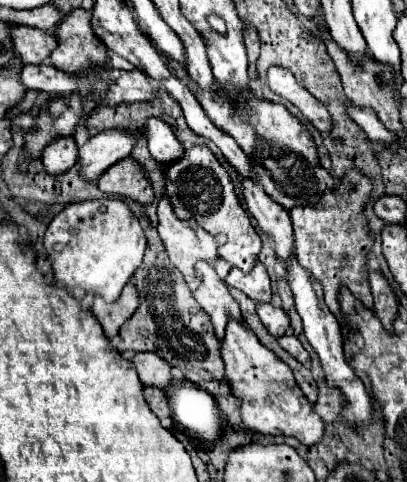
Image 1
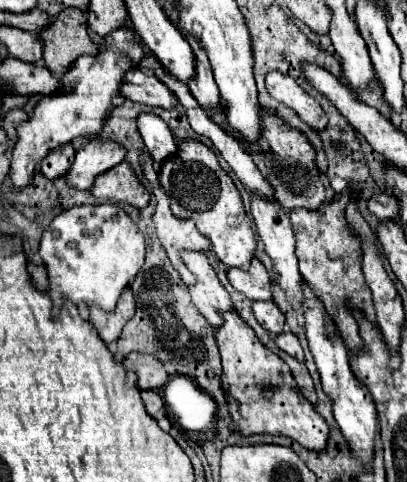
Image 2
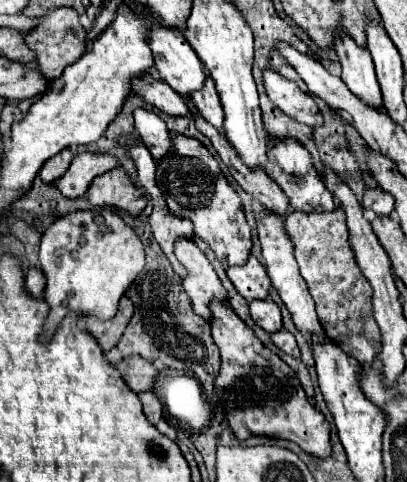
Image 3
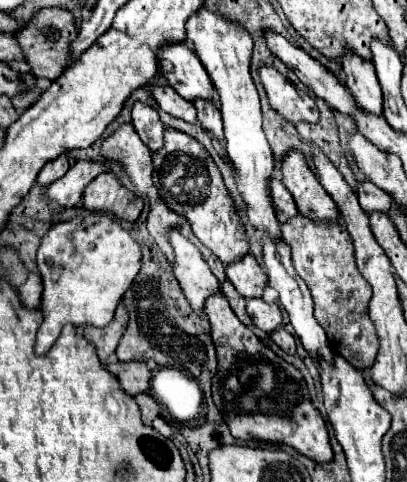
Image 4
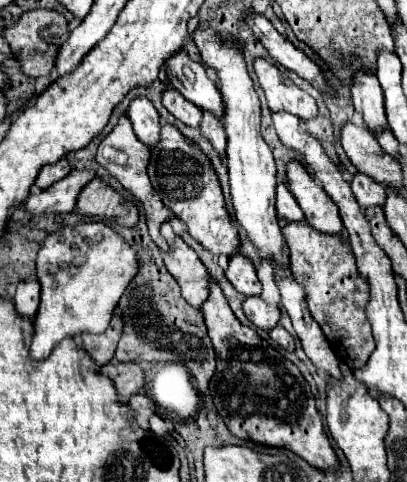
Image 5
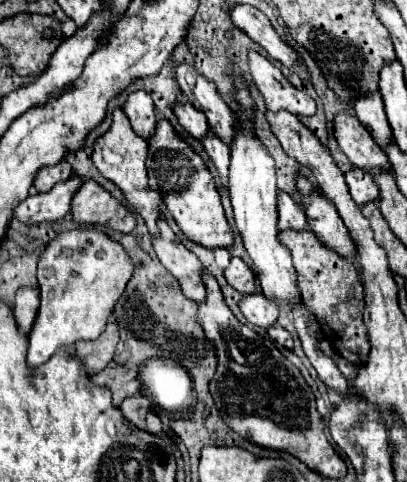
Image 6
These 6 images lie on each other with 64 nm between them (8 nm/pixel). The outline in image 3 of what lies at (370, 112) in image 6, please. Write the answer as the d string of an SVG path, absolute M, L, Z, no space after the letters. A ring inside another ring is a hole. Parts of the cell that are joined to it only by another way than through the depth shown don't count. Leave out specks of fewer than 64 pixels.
M336 36L334 50L338 54L338 60L342 64L342 82L366 104L380 108L382 106L382 92L372 68L372 58L370 52L356 44L352 36Z

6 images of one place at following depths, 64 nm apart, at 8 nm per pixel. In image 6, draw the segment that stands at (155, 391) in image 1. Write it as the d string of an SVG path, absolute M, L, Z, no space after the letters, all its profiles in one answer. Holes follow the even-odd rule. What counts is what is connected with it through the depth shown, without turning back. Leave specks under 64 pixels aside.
M132 396L132 398L126 398L120 406L120 410L124 412L124 416L136 424L138 428L146 428L146 414L150 412L150 400L146 396Z

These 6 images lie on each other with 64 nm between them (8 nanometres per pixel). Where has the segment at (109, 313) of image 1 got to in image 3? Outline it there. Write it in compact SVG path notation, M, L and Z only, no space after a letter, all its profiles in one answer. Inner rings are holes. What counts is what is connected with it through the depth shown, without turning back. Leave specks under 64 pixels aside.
M122 296L118 312L112 320L96 320L96 316L88 316L86 330L98 340L98 344L104 348L104 352L108 352L110 348L114 348L118 344L130 318L132 318L132 302L128 300L128 296Z

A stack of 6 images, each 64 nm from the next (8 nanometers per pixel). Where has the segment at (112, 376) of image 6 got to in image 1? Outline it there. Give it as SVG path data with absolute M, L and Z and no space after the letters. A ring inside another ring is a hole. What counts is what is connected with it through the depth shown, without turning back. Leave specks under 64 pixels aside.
M140 352L132 358L132 364L136 366L138 370L138 376L140 376L140 382L144 386L156 386L156 388L162 388L166 390L174 378L172 378L172 368L166 360L162 360L160 356L156 356L154 352Z

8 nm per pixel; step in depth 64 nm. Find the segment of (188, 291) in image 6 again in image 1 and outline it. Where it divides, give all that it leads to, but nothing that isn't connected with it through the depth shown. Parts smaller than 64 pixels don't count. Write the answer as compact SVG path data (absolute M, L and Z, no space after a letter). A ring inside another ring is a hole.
M198 262L196 270L202 272L204 282L202 286L194 292L194 298L198 300L198 304L210 314L214 330L218 340L224 338L224 330L230 318L242 322L242 314L240 314L240 306L238 302L232 298L232 294L228 292L228 286L224 284L224 280L216 274L216 270L206 264L206 262Z

